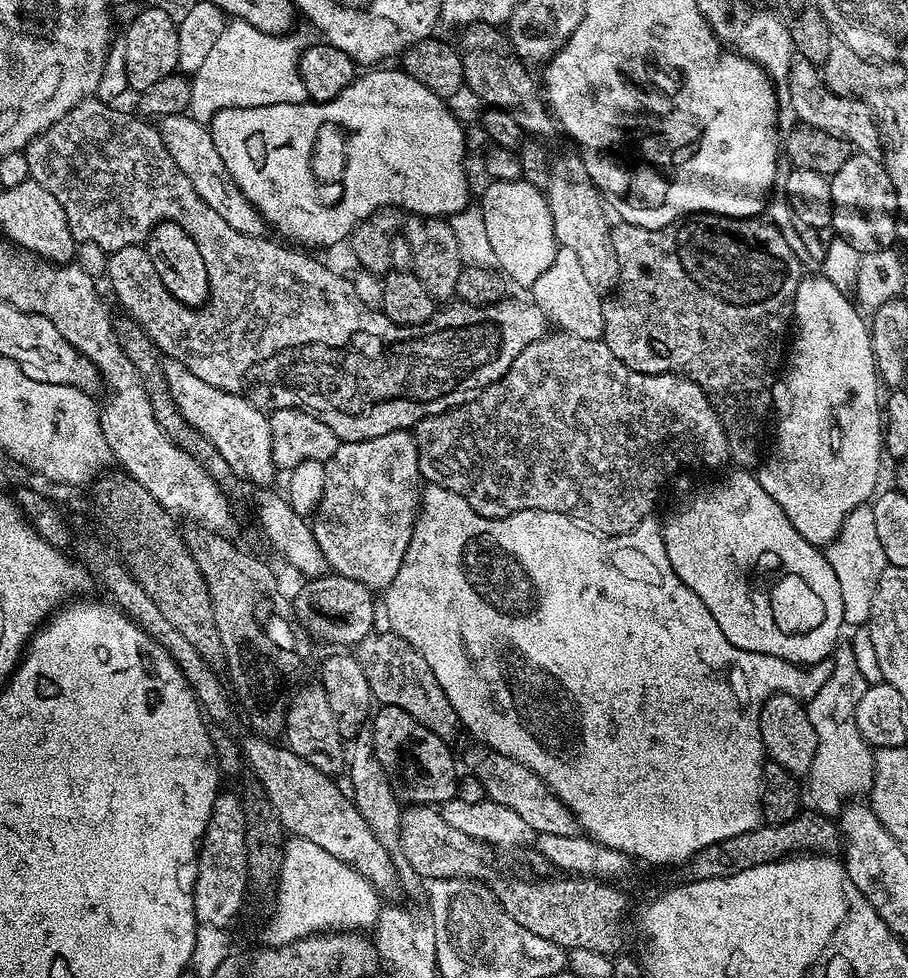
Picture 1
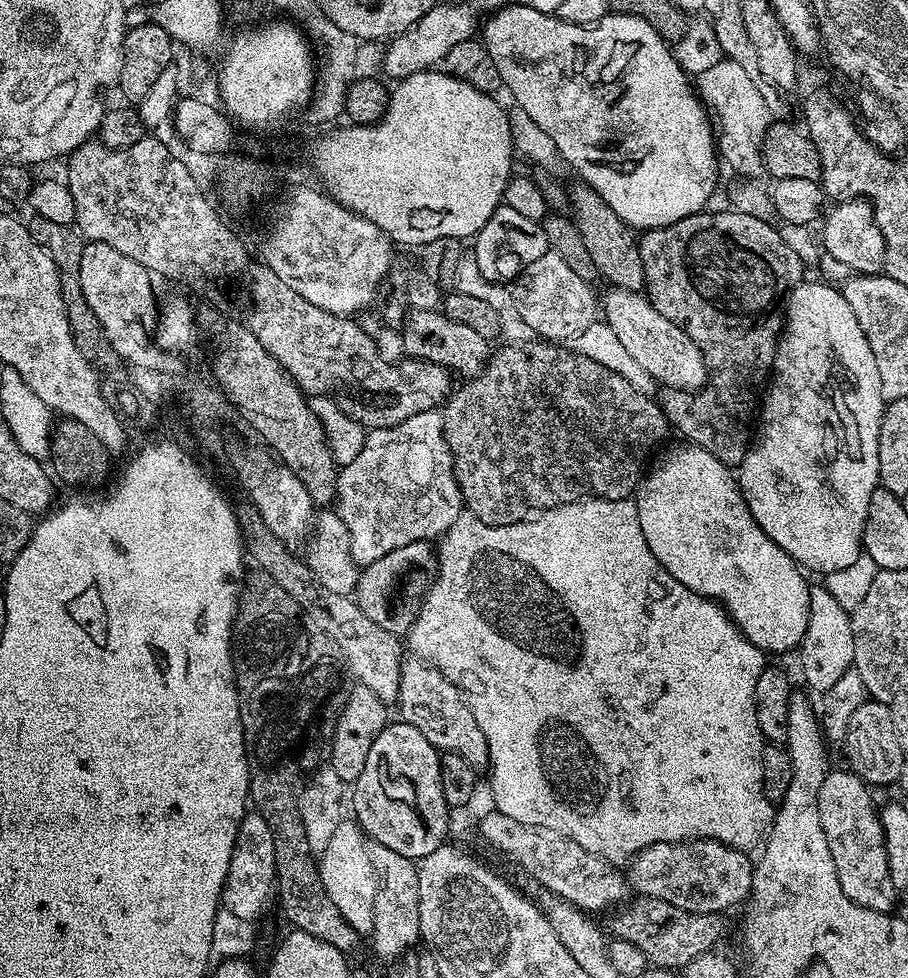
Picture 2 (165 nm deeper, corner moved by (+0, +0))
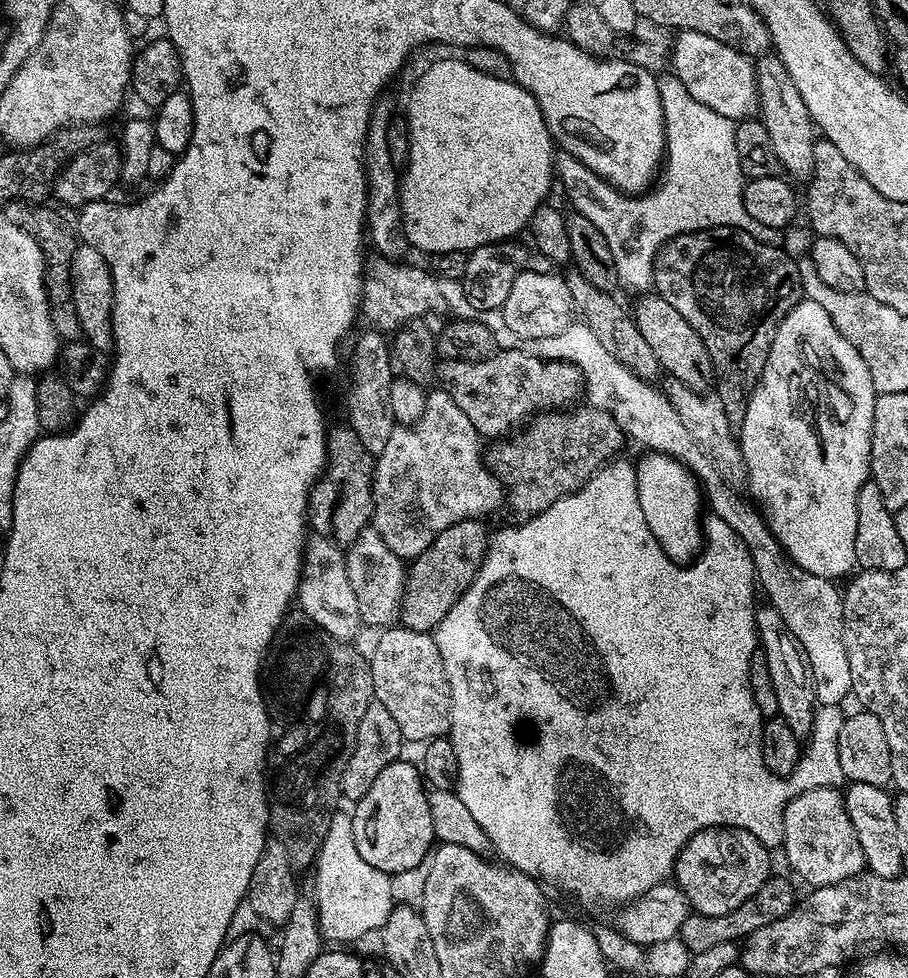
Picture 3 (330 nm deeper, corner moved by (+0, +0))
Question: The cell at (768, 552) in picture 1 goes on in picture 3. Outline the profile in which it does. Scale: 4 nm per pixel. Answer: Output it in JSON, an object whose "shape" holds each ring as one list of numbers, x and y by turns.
{"shape":[[645,451,645,456,635,461,636,489,638,490,638,506,642,506,642,518,646,518,646,526,650,526,650,534,662,546,664,553,677,562,688,562,699,553,702,547,702,488,697,478,672,456,656,451]]}

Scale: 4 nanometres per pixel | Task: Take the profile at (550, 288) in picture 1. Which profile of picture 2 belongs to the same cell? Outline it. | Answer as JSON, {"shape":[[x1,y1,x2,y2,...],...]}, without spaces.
{"shape":[[549,250,536,262,530,262,524,267,524,271,511,285,510,291,516,296,518,313,526,325,530,326,532,333,550,342,572,342,576,336,586,331,591,323,598,320,598,296,592,293,592,287,589,281,578,278,578,274,570,270,570,265,560,255]]}

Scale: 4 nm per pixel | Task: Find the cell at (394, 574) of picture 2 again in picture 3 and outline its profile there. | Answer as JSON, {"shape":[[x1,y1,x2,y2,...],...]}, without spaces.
{"shape":[[483,519,463,520,442,530,442,534,438,534,438,538,434,538,434,542,407,565,399,618,403,627,435,633,442,618,450,614,454,602,462,598,484,561,490,539,489,529,484,529,484,523]]}

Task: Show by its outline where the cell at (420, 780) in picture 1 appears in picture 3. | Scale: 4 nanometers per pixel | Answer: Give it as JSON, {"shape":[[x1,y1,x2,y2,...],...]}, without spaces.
{"shape":[[407,758,395,760,374,778,374,786,362,799,355,801,356,809,351,809,354,846,374,870,389,874,411,870,427,861,433,851,436,835,434,822,430,822,428,792,421,769,416,768]]}

